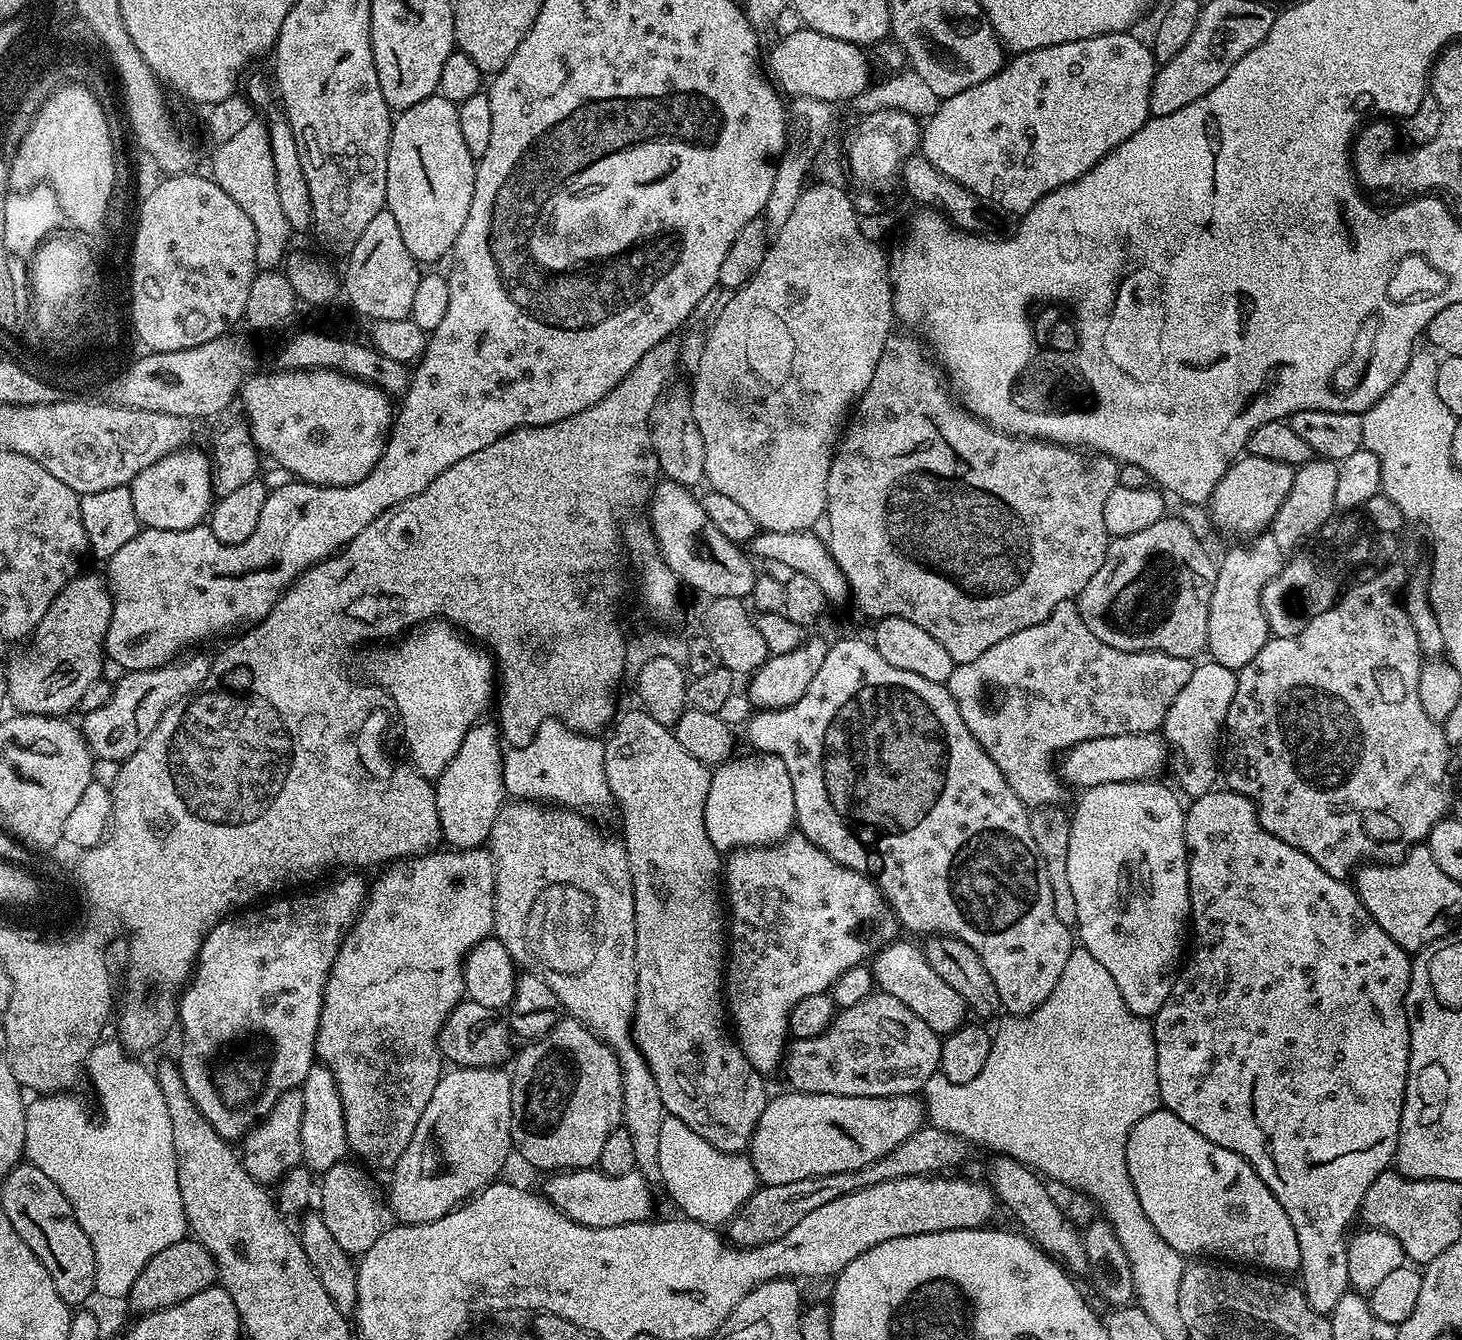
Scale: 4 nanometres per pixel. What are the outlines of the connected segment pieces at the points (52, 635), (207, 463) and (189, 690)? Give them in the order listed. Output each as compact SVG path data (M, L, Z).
M87 572L76 576L58 594L58 598L50 602L50 610L46 610L42 622L38 622L30 639L23 645L25 648L8 664L7 699L12 700L13 706L16 707L13 709L17 713L67 717L70 714L68 712L77 711L79 700L86 688L95 680L101 679L100 667L106 664L104 636L108 632L112 613L112 593L109 592L107 579L103 575L95 576L94 573Z
M181 450L172 452L166 458L154 462L154 466L146 466L132 479L131 490L134 498L134 514L138 514L144 528L157 528L158 530L190 530L194 526L205 523L210 509L214 504L212 491L212 460L200 452Z
M200 652L189 660L164 664L160 668L147 668L141 672L125 671L120 681L115 681L109 701L101 709L83 714L82 731L89 750L97 761L124 762L154 734L154 726L162 722L162 714L174 702L192 695L203 684L212 669L213 657Z

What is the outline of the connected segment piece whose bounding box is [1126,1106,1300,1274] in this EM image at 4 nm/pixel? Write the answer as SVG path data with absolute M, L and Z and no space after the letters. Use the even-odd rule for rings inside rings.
M1161 1106L1156 1111L1146 1114L1146 1118L1142 1118L1142 1122L1138 1122L1138 1126L1134 1126L1134 1130L1130 1130L1130 1138L1126 1142L1126 1170L1130 1174L1130 1182L1134 1182L1138 1202L1142 1202L1142 1210L1145 1212L1146 1218L1150 1218L1150 1226L1154 1226L1154 1230L1158 1230L1158 1234L1162 1234L1165 1242L1169 1246L1174 1246L1174 1250L1178 1250L1184 1257L1219 1258L1221 1261L1231 1262L1236 1266L1263 1270L1268 1274L1284 1274L1280 1272L1292 1271L1295 1273L1299 1269L1298 1238L1294 1238L1294 1226L1290 1226L1290 1218L1286 1218L1286 1210L1282 1210L1282 1202L1278 1202L1278 1198L1274 1198L1274 1194L1266 1186L1266 1182L1262 1182L1262 1178L1258 1178L1258 1174L1250 1166L1250 1162L1246 1162L1246 1158L1234 1154L1234 1150L1226 1150L1226 1146L1218 1146L1218 1142L1210 1142L1210 1138L1202 1138L1202 1134L1198 1134L1198 1130L1194 1130L1194 1126L1186 1126L1186 1122L1182 1122L1182 1118L1178 1118L1178 1114L1169 1112L1167 1108Z

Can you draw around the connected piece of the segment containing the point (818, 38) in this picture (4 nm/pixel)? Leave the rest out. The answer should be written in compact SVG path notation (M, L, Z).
M797 27L797 32L784 36L766 56L766 72L778 85L781 93L809 95L827 101L851 101L870 84L868 56L863 47L826 34L818 34L813 28Z

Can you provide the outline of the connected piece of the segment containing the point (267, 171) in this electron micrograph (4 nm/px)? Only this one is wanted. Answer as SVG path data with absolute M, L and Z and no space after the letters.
M253 118L241 131L213 150L215 152L212 156L211 179L242 207L254 226L257 269L279 269L289 251L288 242L292 238L292 231L279 203L278 186L275 185L274 154L270 147L267 123Z

